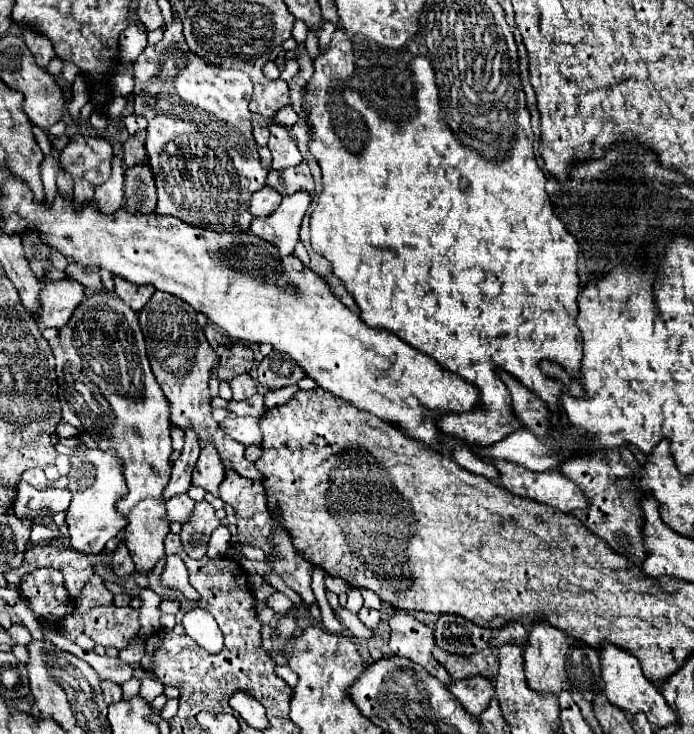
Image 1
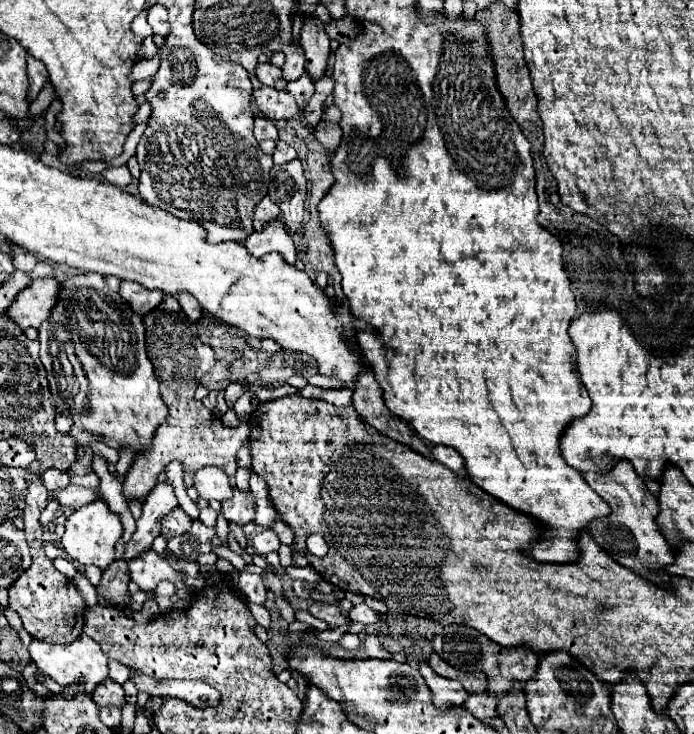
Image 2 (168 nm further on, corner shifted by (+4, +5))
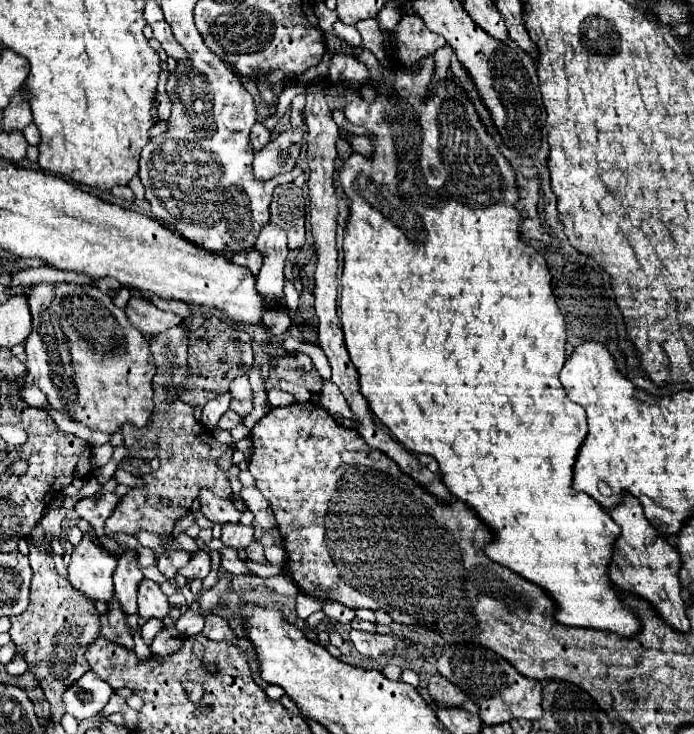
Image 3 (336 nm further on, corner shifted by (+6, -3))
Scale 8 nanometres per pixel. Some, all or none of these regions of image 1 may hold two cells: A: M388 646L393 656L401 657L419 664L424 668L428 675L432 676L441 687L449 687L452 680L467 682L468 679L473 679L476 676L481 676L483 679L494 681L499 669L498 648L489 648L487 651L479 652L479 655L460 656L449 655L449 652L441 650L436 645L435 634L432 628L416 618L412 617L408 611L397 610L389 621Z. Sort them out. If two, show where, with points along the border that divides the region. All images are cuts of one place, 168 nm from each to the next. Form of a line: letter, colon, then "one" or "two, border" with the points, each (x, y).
A: two, border (436, 647), (432, 650), (432, 657), (453, 678)

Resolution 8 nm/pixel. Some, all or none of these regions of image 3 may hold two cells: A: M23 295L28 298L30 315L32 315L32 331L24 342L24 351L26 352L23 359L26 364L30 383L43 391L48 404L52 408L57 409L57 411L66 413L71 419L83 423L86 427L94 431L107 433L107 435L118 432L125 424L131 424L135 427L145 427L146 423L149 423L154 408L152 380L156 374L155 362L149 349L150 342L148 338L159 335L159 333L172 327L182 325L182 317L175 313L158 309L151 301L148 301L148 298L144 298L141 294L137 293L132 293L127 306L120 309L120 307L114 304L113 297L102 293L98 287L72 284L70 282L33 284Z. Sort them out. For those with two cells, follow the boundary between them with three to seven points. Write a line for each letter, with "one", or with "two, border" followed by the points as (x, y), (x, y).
A: two, border (124, 308), (123, 311), (126, 317), (148, 337)

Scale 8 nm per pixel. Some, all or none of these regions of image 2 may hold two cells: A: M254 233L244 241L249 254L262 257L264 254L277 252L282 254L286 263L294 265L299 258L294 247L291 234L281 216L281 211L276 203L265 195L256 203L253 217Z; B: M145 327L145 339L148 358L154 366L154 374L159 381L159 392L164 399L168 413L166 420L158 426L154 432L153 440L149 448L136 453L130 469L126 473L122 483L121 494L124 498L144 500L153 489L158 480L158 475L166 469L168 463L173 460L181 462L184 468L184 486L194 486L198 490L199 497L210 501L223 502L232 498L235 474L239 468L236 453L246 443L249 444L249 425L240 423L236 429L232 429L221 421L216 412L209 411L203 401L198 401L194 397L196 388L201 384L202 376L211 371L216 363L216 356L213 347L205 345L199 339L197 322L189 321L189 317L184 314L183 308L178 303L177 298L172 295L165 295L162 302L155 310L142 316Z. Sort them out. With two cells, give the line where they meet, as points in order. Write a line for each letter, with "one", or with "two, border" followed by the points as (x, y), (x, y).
A: two, border (280, 216), (273, 218), (259, 230), (255, 230)
B: two, border (233, 483), (222, 469), (217, 466), (207, 465), (203, 466), (193, 476), (193, 485)

